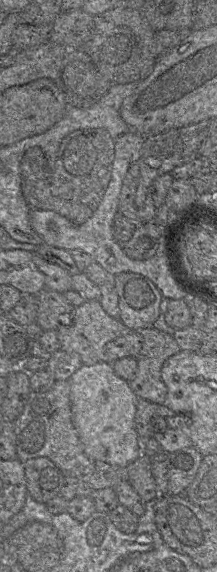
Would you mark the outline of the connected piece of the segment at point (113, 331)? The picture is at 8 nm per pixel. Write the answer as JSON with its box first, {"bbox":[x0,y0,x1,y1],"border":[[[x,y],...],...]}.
{"bbox":[58,300,129,365],"border":[[[87,300],[84,304],[76,307],[73,317],[68,325],[61,327],[58,339],[61,350],[77,355],[83,365],[93,365],[102,361],[102,350],[114,339],[127,334],[129,330],[119,318],[108,315],[99,301]]]}

